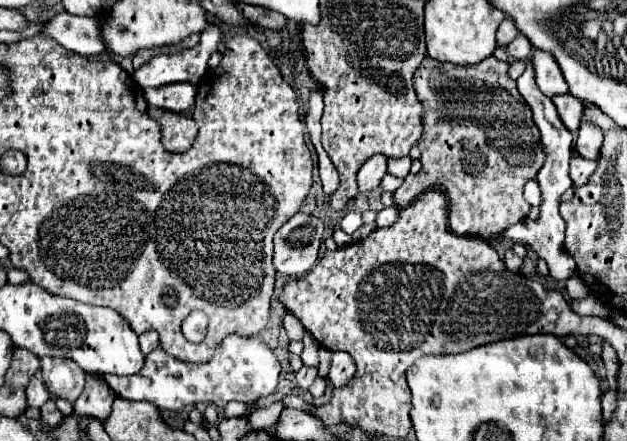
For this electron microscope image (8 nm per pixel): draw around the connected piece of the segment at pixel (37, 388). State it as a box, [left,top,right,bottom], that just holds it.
[28,378,50,408]

